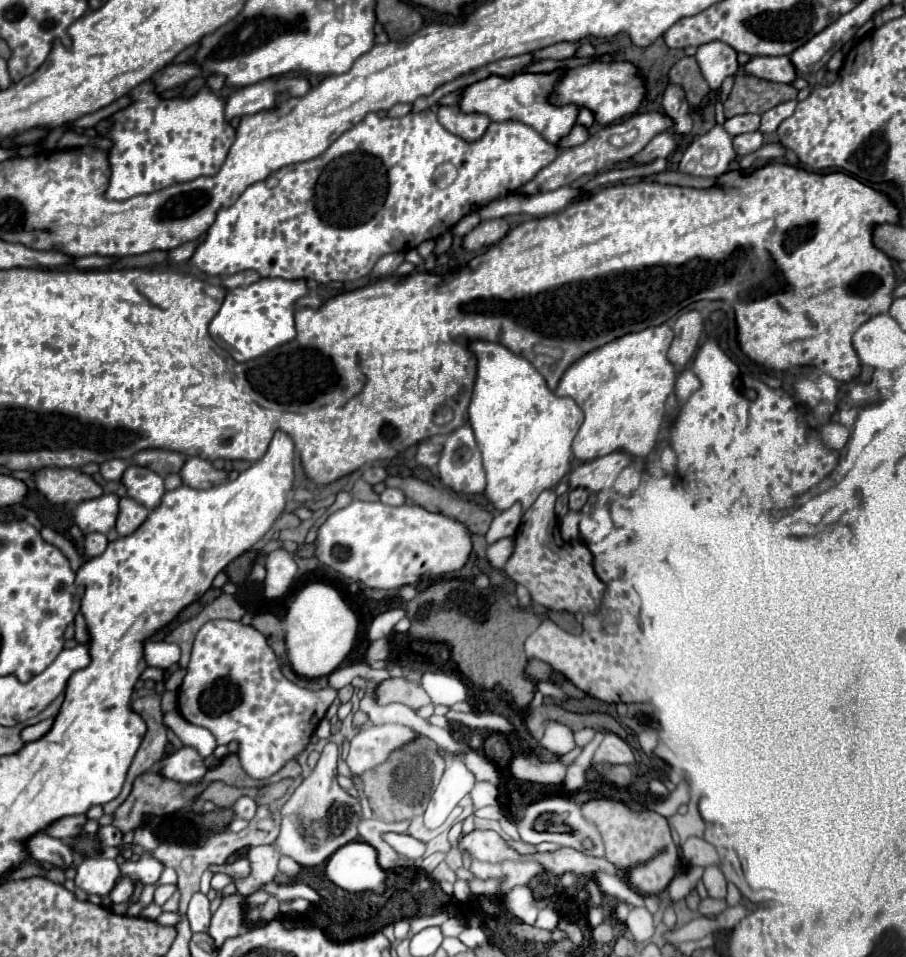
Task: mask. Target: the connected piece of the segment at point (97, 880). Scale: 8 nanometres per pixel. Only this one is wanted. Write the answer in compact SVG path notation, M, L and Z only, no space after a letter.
M86 858L76 868L76 886L86 894L106 896L120 878L120 866L116 860L108 858Z

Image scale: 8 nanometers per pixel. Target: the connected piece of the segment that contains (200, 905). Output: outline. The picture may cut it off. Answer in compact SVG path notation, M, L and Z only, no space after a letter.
M196 892L190 900L188 906L188 920L190 920L190 928L192 932L208 932L208 924L212 920L212 912L210 912L210 900L206 894Z

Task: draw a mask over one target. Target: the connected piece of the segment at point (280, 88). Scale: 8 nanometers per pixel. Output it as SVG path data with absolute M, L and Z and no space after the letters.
M278 78L244 86L226 98L226 118L232 120L234 116L248 116L268 110L276 106L282 96L304 96L308 90L310 84L304 78Z

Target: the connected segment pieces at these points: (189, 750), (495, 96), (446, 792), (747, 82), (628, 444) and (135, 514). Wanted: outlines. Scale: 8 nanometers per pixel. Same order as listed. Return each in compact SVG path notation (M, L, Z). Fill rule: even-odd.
M182 746L180 750L164 756L160 760L160 776L180 782L180 784L192 784L202 780L202 776L206 774L206 764L202 760L202 756L198 754L196 748L192 746Z
M558 68L554 72L538 72L538 74L520 72L512 78L492 74L484 80L466 86L462 90L462 98L458 106L466 114L470 112L486 114L492 122L508 122L508 120L522 122L526 126L532 126L536 132L540 132L550 144L558 144L558 140L566 136L570 128L576 124L580 110L580 108L552 108L552 104L548 104L548 92L552 92L552 80L556 80L560 72L564 72L564 68Z
M462 760L448 762L444 776L436 786L432 800L424 812L426 828L438 828L448 818L452 808L472 790L474 782L474 774L466 768Z
M736 76L734 88L724 106L724 114L726 118L746 112L762 114L780 102L794 100L796 94L798 90L790 84L776 84L754 76Z
M666 324L656 328L646 328L642 332L622 336L598 350L592 350L564 372L556 388L556 396L572 398L584 412L584 422L572 444L572 452L578 460L588 462L594 460L596 456L606 456L608 452L616 452L616 448L624 448L624 452L628 452L634 458L638 456L644 458L650 454L664 420L664 402L672 394L676 380L674 366L666 358L670 344L672 344L672 330Z
M120 486L116 494L120 498L120 512L118 512L118 520L116 520L116 530L120 536L128 536L146 520L148 512L142 504L136 504L136 500L132 500L126 494L124 486Z

